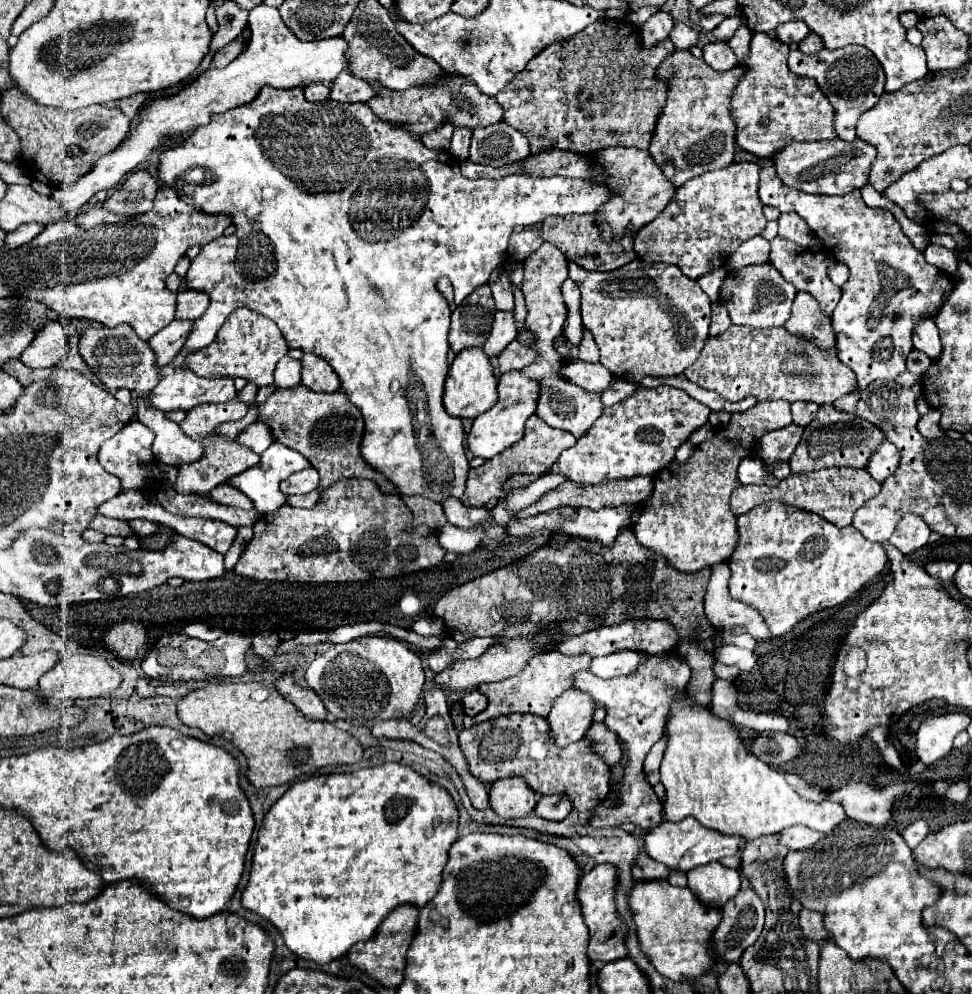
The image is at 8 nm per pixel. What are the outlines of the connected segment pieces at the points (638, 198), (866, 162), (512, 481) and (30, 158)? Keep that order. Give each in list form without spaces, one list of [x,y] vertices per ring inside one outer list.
[[[613,147],[613,149],[597,151],[597,153],[593,153],[593,157],[605,165],[605,169],[609,173],[609,179],[605,181],[605,185],[613,191],[611,201],[605,203],[597,211],[597,223],[601,225],[605,239],[611,239],[625,231],[635,233],[645,223],[653,221],[675,195],[673,183],[669,183],[669,179],[665,179],[665,173],[661,171],[661,167],[657,167],[655,159],[649,155],[649,151]]]
[[[859,137],[853,141],[831,139],[819,143],[789,143],[789,147],[775,155],[775,169],[787,187],[815,195],[845,195],[867,183],[875,157],[877,149]]]
[[[531,415],[525,423],[523,439],[519,439],[513,447],[509,447],[509,451],[503,451],[495,459],[489,459],[485,465],[471,469],[467,489],[461,495],[461,501],[469,507],[483,507],[489,499],[501,499],[501,497],[505,497],[507,491],[529,485],[537,477],[545,475],[549,471],[549,467],[557,461],[561,451],[573,447],[575,441],[577,441],[575,435],[569,435],[561,429],[553,429],[537,415]]]
[[[13,87],[1,93],[1,113],[5,121],[21,137],[21,167],[23,171],[49,187],[77,183],[81,175],[93,169],[93,163],[101,155],[109,155],[113,147],[119,147],[125,141],[129,131],[129,117],[117,107],[83,107],[77,111],[63,111],[59,107],[41,107],[33,103],[29,95]]]

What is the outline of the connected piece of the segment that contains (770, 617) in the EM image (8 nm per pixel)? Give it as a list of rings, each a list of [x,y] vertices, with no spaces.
[[[765,501],[751,511],[739,516],[739,547],[729,557],[727,564],[731,570],[729,591],[737,601],[747,603],[757,609],[771,631],[773,637],[789,633],[801,619],[815,611],[841,605],[847,601],[861,585],[873,579],[887,563],[887,555],[879,543],[865,539],[853,525],[835,527],[815,513],[793,509],[779,501]]]

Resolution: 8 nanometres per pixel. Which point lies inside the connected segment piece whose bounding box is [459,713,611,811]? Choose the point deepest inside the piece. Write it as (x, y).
(516, 744)

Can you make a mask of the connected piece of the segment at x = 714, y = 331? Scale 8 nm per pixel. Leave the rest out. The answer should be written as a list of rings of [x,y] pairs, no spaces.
[[[713,303],[711,309],[713,309],[713,315],[711,315],[709,335],[721,335],[723,331],[727,331],[731,327],[731,319],[727,315],[727,309],[721,303]]]

